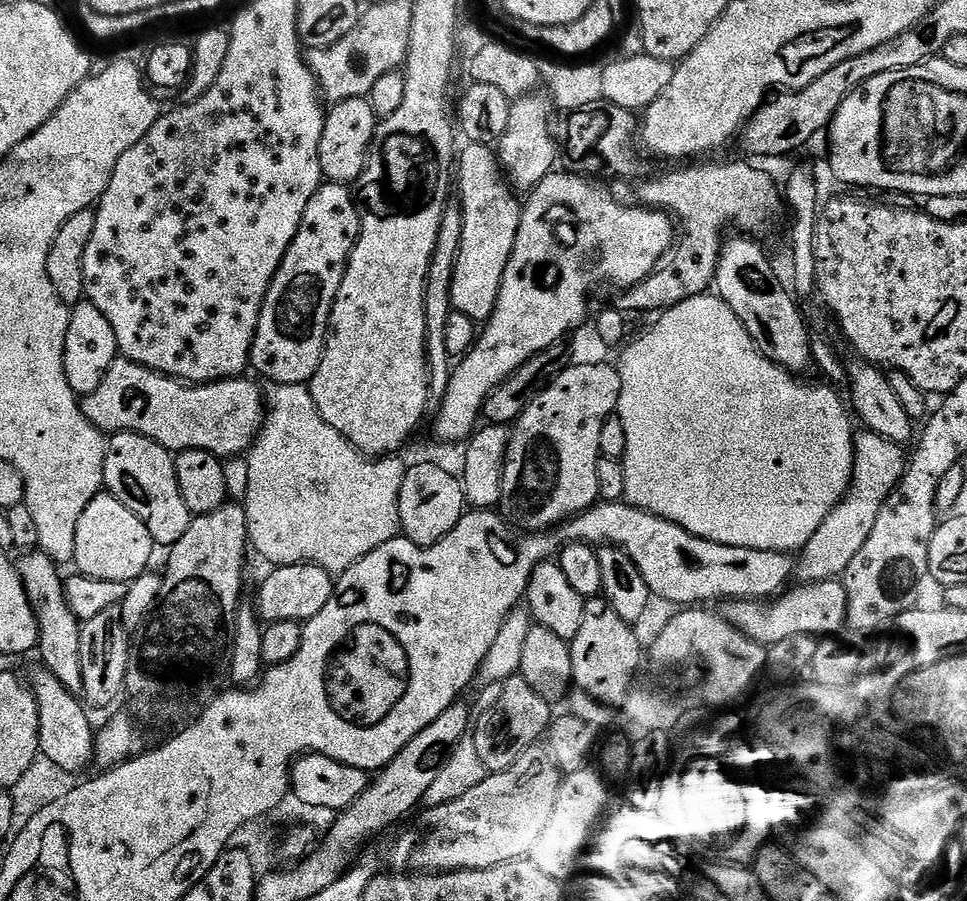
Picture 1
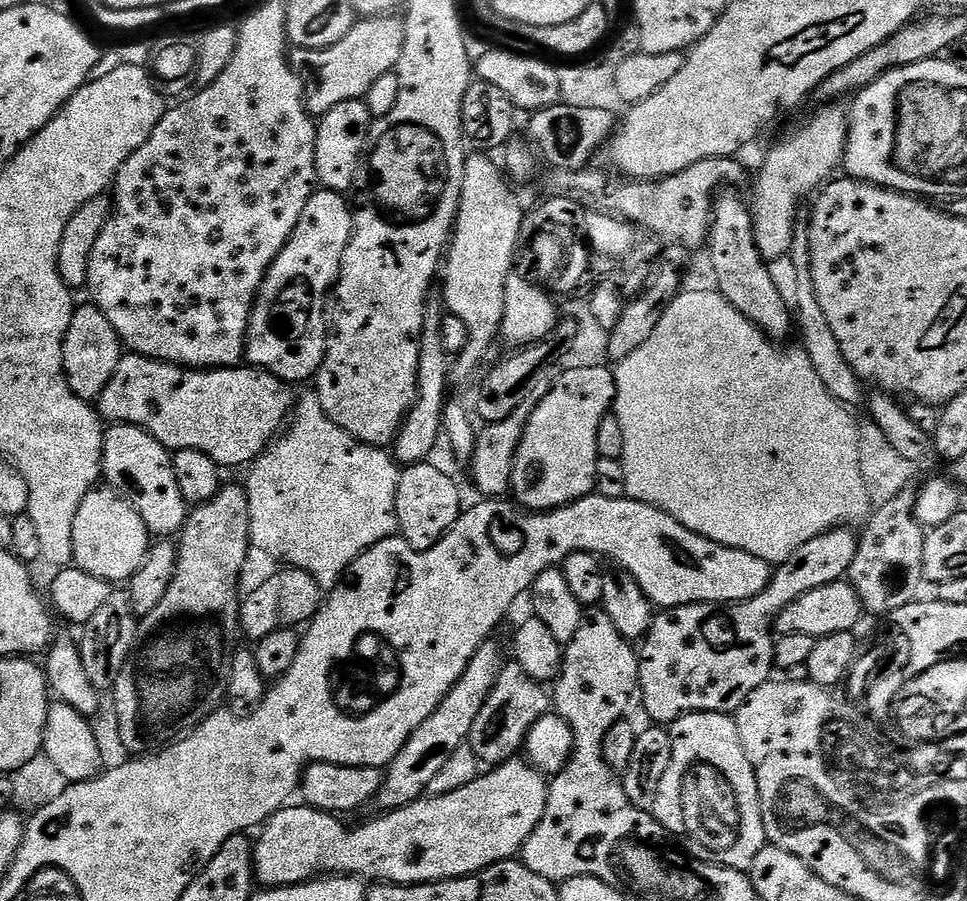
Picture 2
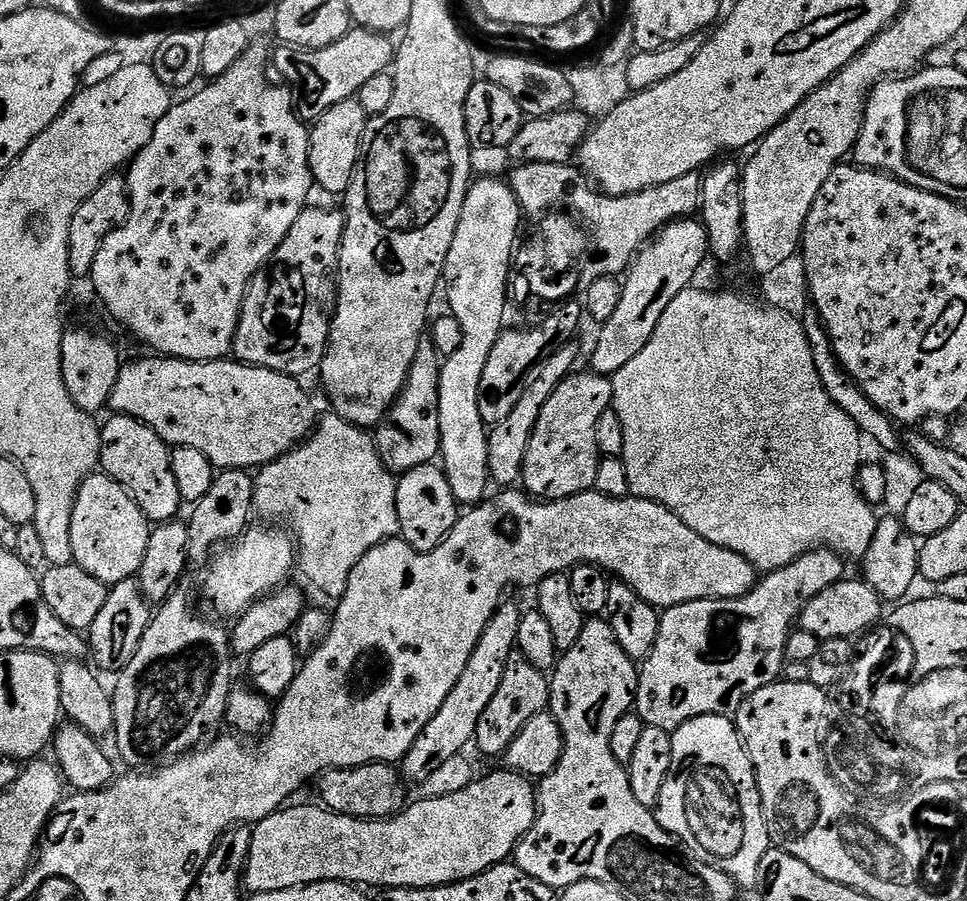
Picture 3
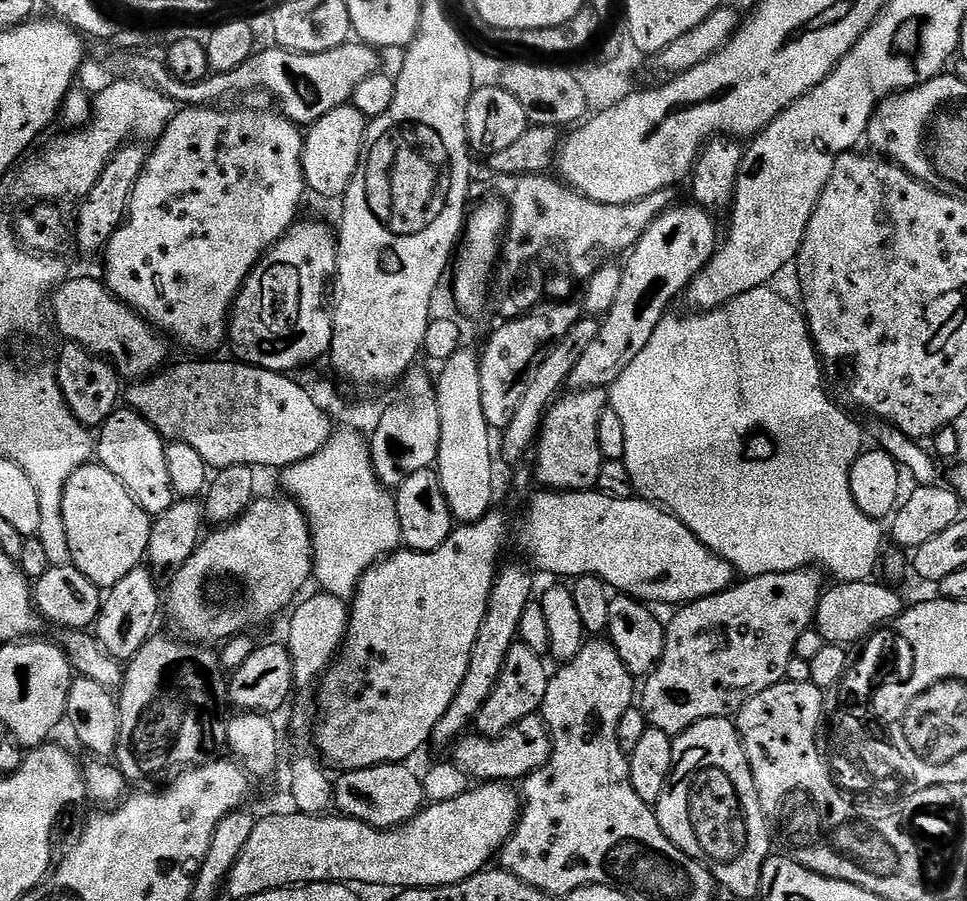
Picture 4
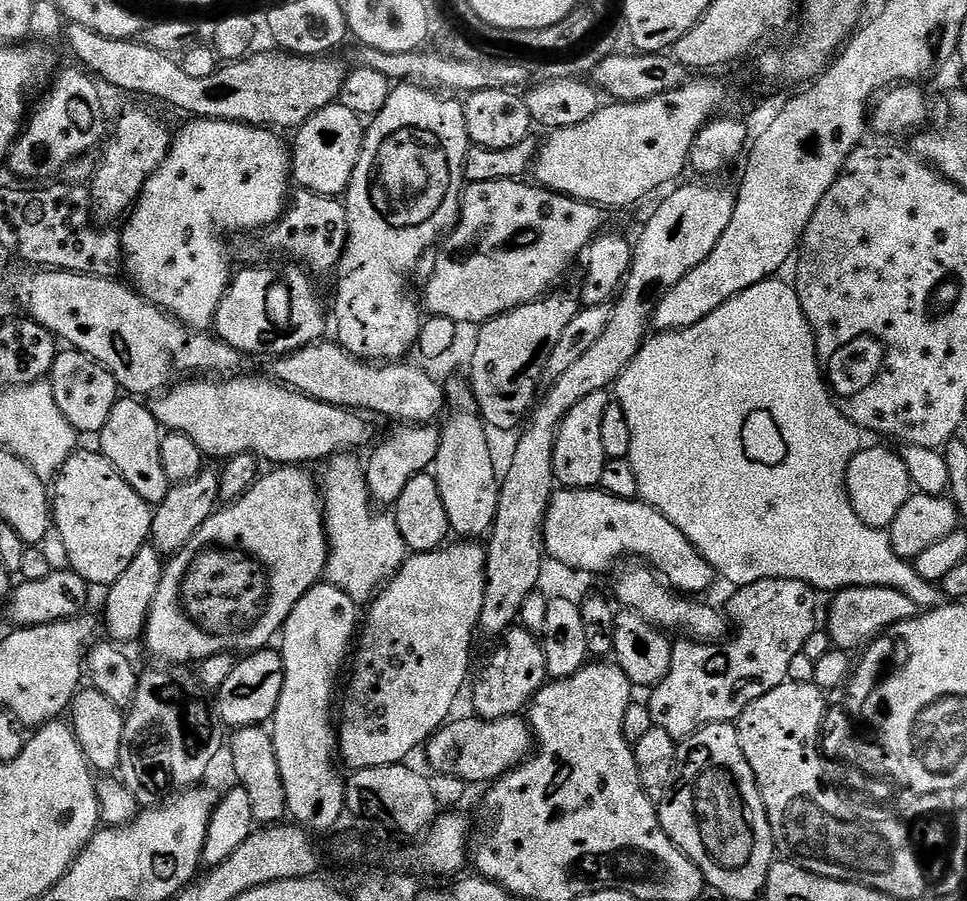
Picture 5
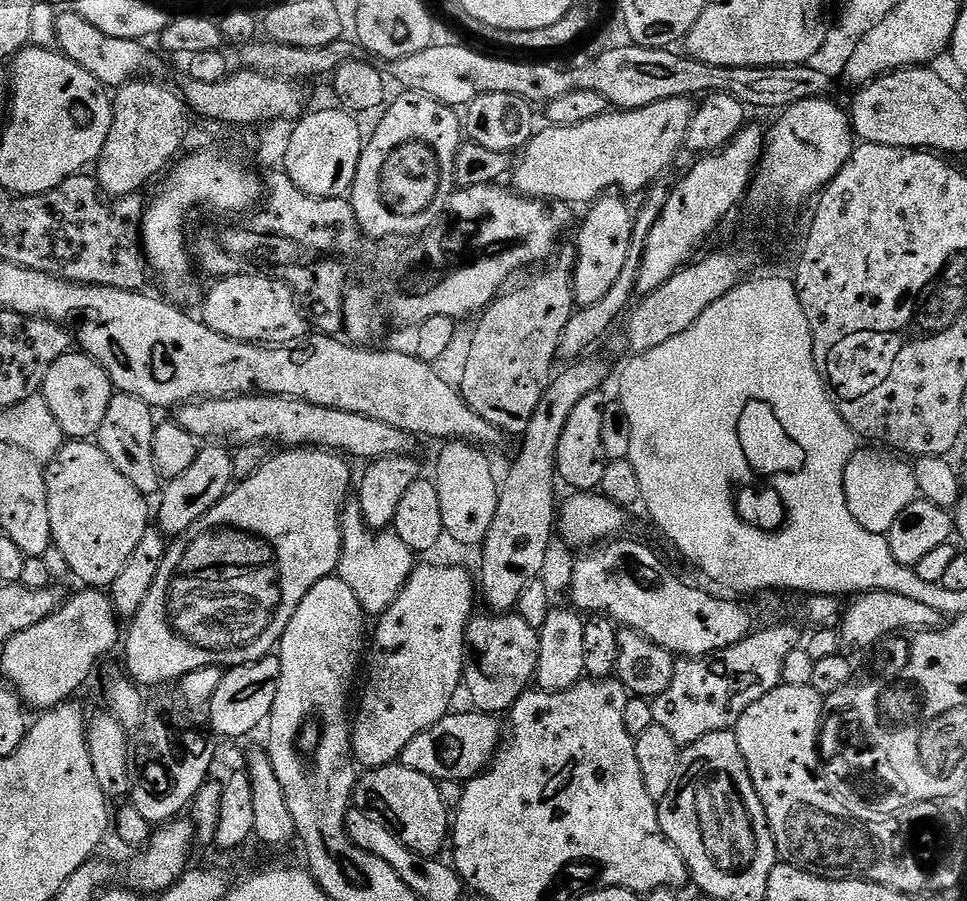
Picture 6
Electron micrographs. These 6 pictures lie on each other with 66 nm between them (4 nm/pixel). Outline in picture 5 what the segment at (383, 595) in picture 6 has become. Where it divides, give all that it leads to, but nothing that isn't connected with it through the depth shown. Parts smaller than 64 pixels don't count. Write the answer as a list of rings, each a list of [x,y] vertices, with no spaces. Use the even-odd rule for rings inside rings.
[[[337,454],[323,465],[324,529],[328,532],[326,580],[357,606],[367,606],[404,565],[410,550],[398,530],[395,515],[372,512],[374,501],[364,477],[365,465],[358,457],[356,454]]]

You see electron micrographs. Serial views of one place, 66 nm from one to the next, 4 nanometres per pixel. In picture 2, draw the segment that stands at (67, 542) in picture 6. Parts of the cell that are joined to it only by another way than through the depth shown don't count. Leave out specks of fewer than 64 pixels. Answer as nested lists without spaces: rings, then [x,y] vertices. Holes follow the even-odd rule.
[[[97,486],[86,494],[82,506],[78,506],[78,518],[74,518],[74,564],[86,574],[94,574],[94,578],[102,578],[109,582],[116,580],[131,581],[132,576],[139,570],[144,561],[148,559],[150,547],[150,533],[148,527],[142,522],[138,510],[130,501],[114,488]]]

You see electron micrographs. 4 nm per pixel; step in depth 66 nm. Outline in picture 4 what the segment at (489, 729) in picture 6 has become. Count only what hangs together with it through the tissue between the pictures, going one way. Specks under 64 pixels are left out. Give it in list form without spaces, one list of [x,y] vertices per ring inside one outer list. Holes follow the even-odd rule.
[[[537,714],[522,718],[522,722],[514,722],[514,726],[501,736],[465,735],[455,741],[452,750],[451,763],[461,768],[473,781],[520,782],[531,772],[544,768],[552,757],[552,733],[548,731],[543,716]]]

